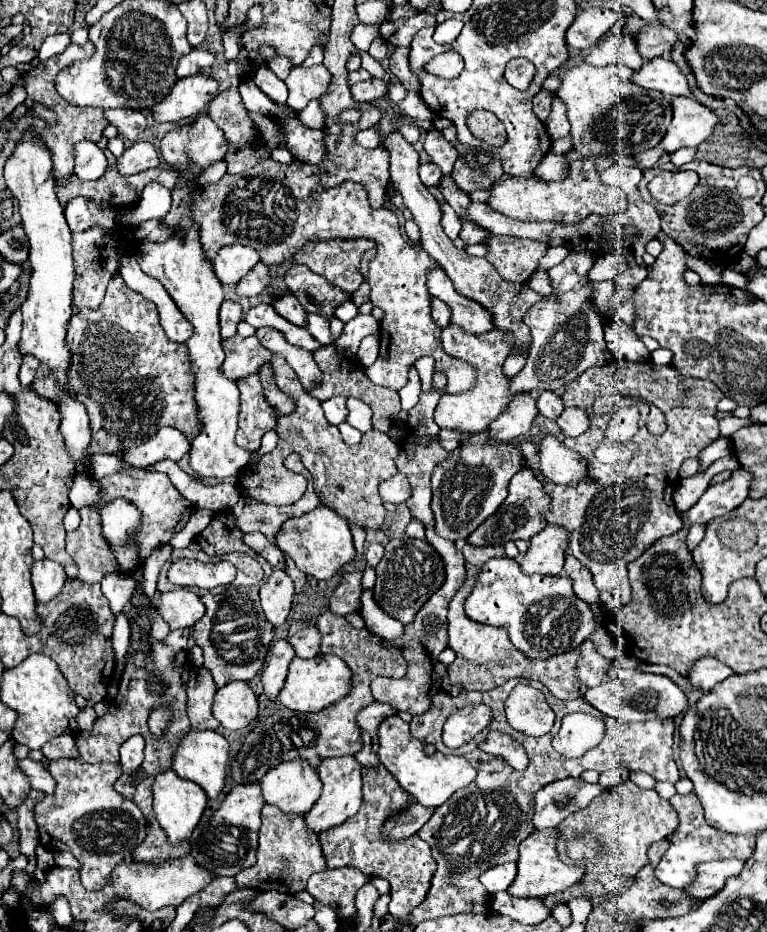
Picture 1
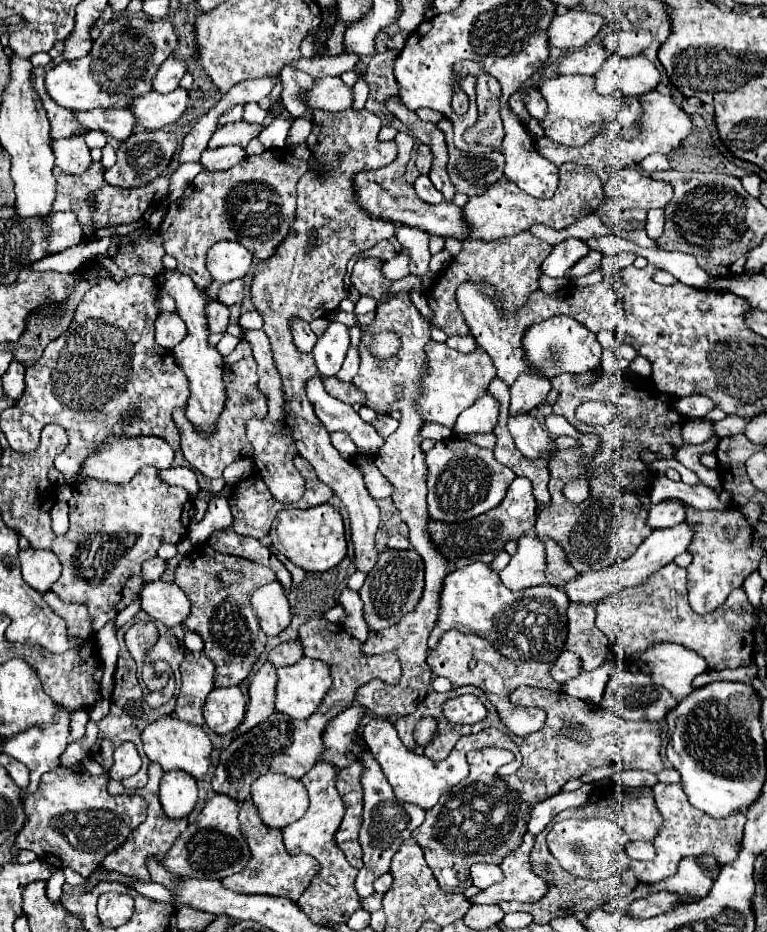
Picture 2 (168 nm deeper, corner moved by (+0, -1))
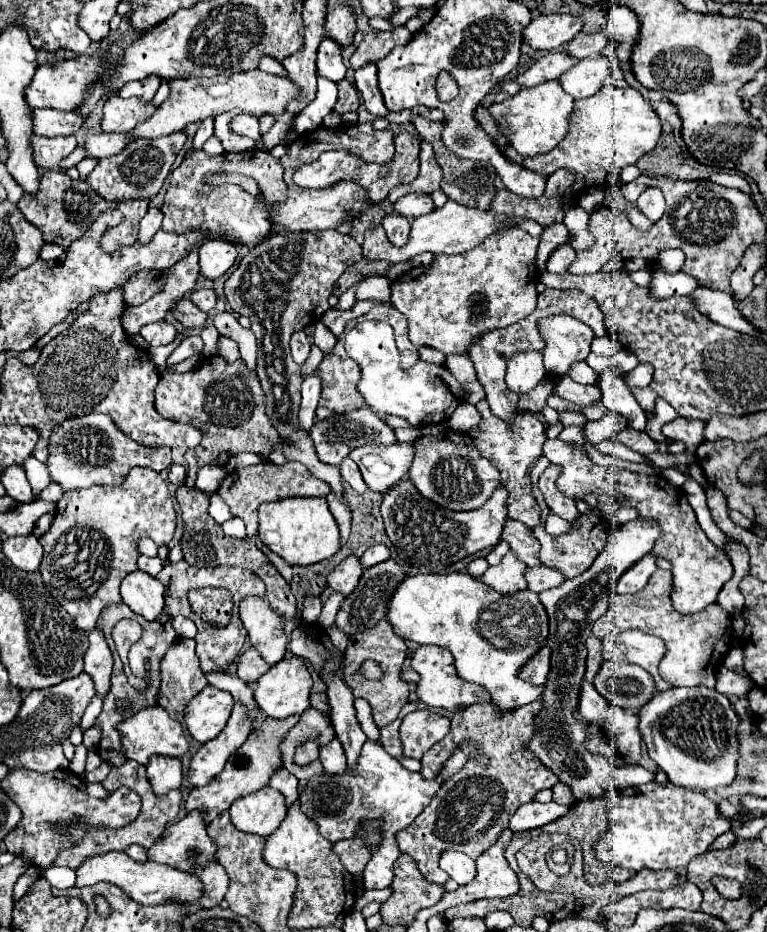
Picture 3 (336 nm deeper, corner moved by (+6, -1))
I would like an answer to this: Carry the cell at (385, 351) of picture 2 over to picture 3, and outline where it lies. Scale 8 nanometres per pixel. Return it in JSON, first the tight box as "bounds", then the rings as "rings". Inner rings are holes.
{"bounds":[345,322,465,426],"rings":[[[361,322],[345,336],[347,354],[359,364],[361,380],[357,384],[365,404],[379,416],[401,416],[413,426],[443,424],[453,410],[463,402],[465,392],[445,366],[435,366],[419,360],[411,370],[399,368],[399,350],[391,340],[387,322]]]}

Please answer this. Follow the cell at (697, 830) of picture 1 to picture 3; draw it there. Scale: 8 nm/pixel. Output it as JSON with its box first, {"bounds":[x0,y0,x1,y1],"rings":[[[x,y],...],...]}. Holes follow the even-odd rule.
{"bounds":[595,782,731,872],"rings":[[[649,782],[641,786],[631,786],[625,790],[615,790],[615,794],[611,790],[605,794],[605,798],[609,802],[607,806],[609,824],[595,844],[595,856],[605,864],[627,868],[631,872],[637,872],[643,868],[667,870],[667,868],[687,866],[689,860],[705,852],[717,836],[731,830],[731,822],[717,814],[713,800],[709,800],[703,792],[697,792],[697,790],[681,790],[681,786],[673,786],[671,782],[667,786]]]}

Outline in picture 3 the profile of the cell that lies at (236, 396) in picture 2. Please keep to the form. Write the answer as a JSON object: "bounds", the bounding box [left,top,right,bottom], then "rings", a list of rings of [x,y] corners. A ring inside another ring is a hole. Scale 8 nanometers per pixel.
{"bounds":[155,356,277,488],"rings":[[[209,356],[203,358],[201,364],[185,374],[169,374],[163,372],[155,390],[157,396],[157,412],[165,418],[173,418],[175,422],[191,424],[201,430],[203,440],[197,448],[187,450],[185,458],[189,464],[189,472],[185,484],[189,488],[195,486],[197,470],[205,464],[225,464],[231,456],[239,452],[255,452],[269,454],[277,444],[277,430],[269,422],[265,414],[265,394],[261,390],[259,378],[253,370],[245,366],[239,358],[235,362],[227,362],[225,358]]]}

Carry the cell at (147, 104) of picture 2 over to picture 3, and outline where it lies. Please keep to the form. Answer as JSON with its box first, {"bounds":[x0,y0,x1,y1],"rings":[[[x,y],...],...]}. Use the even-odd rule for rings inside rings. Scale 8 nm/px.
{"bounds":[101,96,155,132],"rings":[[[111,96],[103,106],[101,130],[103,132],[129,132],[139,122],[145,122],[149,114],[155,112],[155,106],[141,102],[139,98],[123,100],[121,96]]]}

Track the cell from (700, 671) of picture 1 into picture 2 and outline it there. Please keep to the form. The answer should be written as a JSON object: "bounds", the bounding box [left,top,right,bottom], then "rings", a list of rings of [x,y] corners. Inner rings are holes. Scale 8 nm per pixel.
{"bounds":[639,644,707,700],"rings":[[[657,644],[647,652],[639,654],[641,664],[645,664],[647,672],[655,682],[665,686],[673,698],[681,700],[689,694],[689,684],[695,676],[707,672],[707,662],[679,644]]]}

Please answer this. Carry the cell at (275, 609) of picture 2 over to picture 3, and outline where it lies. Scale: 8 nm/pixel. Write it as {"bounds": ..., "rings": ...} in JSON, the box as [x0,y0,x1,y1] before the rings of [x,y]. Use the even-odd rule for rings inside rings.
{"bounds":[239,598,287,666],"rings":[[[245,598],[239,604],[239,616],[249,636],[249,644],[273,666],[283,660],[287,650],[287,636],[283,632],[283,620],[265,602],[265,598]]]}

